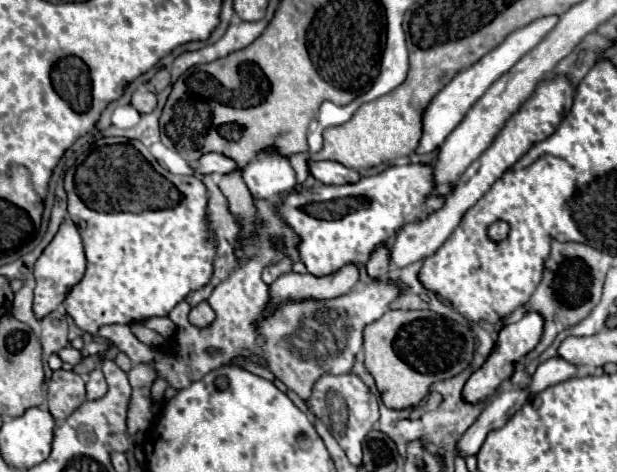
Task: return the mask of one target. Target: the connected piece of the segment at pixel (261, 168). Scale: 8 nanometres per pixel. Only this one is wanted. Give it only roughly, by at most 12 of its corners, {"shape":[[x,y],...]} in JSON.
{"shape":[[265,150],[241,176],[251,196],[269,200],[295,186],[289,158]]}

